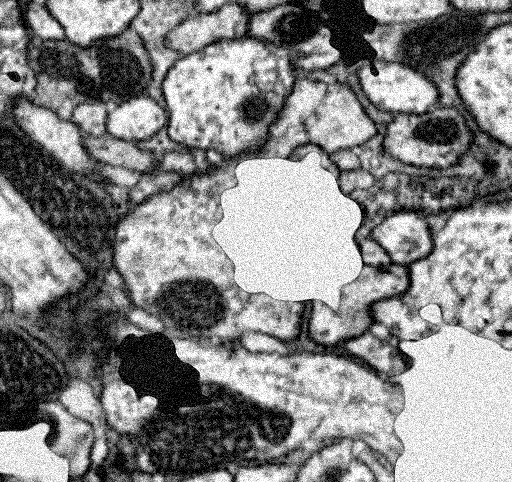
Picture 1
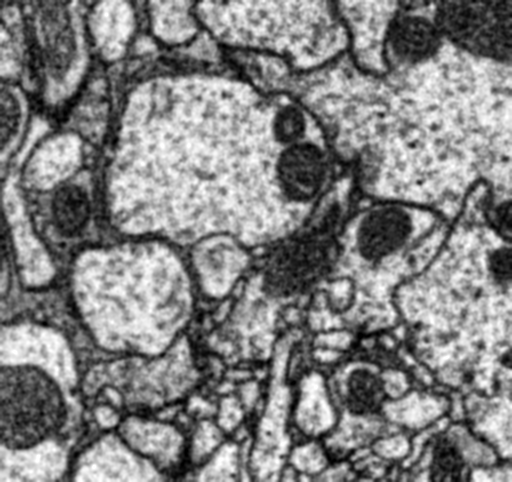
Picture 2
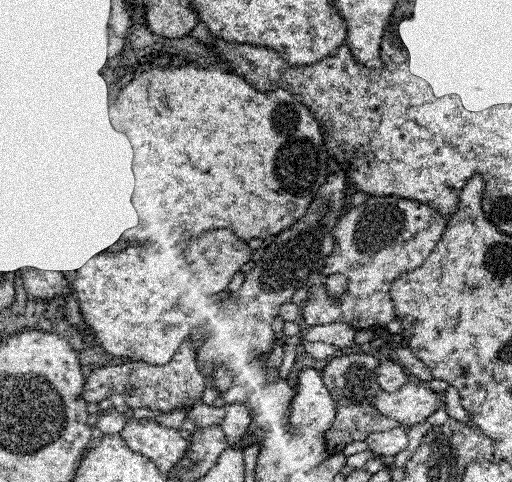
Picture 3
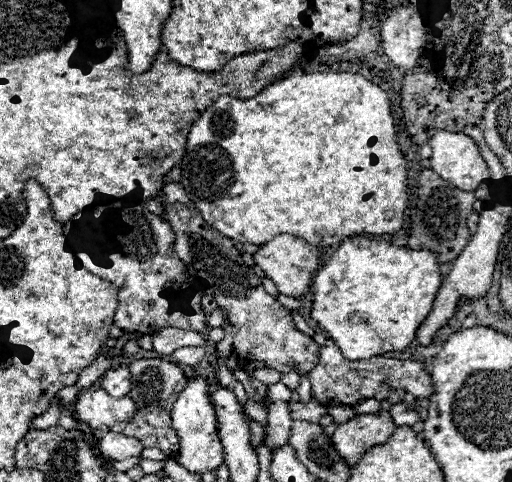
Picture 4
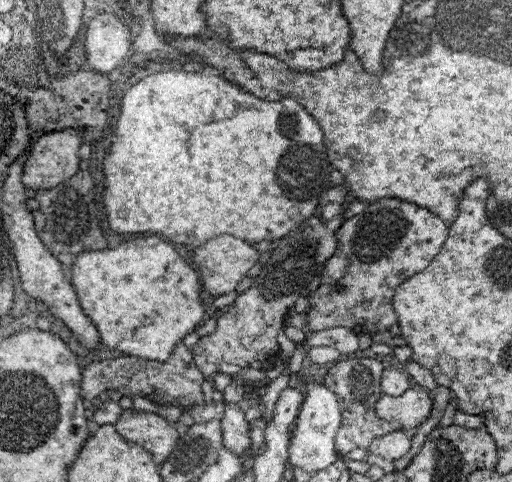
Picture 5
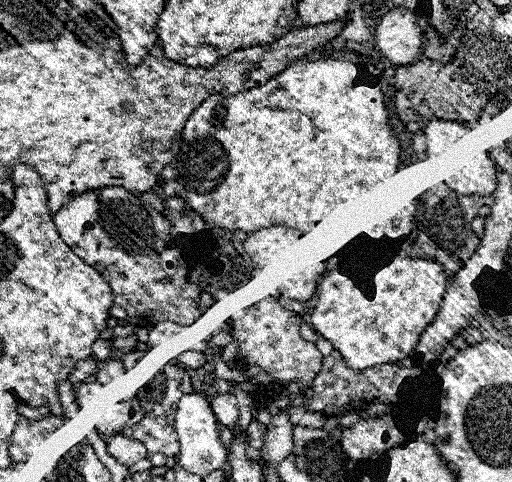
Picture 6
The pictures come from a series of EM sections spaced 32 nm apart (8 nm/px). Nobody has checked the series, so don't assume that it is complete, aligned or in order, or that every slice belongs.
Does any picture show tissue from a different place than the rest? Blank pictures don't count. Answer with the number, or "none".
1

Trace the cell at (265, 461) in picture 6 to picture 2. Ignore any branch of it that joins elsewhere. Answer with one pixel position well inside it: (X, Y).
(231, 416)

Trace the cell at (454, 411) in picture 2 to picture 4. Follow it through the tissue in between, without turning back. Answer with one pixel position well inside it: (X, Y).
(51, 418)

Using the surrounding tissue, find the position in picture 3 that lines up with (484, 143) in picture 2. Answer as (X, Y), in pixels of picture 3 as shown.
(480, 137)

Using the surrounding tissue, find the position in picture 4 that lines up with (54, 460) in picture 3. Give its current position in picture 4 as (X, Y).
(461, 454)

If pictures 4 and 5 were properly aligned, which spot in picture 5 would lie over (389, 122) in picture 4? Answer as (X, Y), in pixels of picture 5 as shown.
(122, 122)

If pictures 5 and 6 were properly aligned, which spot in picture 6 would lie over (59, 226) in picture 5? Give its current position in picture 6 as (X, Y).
(458, 233)

